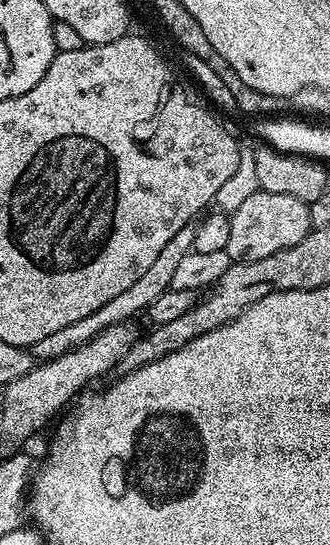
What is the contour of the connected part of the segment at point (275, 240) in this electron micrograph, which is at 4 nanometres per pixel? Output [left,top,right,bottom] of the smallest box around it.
[226,191,310,262]

